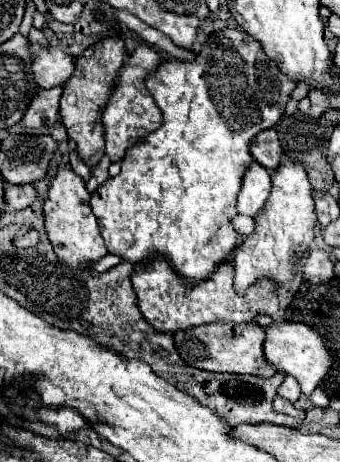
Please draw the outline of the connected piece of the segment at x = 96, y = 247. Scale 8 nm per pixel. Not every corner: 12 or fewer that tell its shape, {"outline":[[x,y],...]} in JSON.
{"outline":[[68,163],[48,185],[44,227],[58,259],[108,255],[90,193]]}

